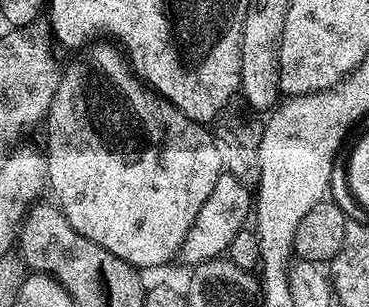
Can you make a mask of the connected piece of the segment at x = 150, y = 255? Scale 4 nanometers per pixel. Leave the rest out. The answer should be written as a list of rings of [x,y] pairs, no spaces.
[[[89,42],[75,52],[76,55],[60,72],[58,89],[52,98],[52,104],[46,116],[48,123],[48,147],[46,146],[46,158],[48,160],[48,187],[56,194],[55,202],[62,212],[64,220],[70,224],[82,237],[102,245],[114,257],[126,261],[132,267],[145,269],[144,267],[160,267],[168,262],[179,252],[184,237],[190,225],[194,223],[194,217],[198,215],[198,209],[206,205],[206,197],[214,193],[214,185],[222,173],[218,149],[213,139],[213,132],[205,124],[196,123],[190,117],[186,117],[168,99],[163,99],[160,94],[132,69],[123,50],[119,46],[108,43]]]

